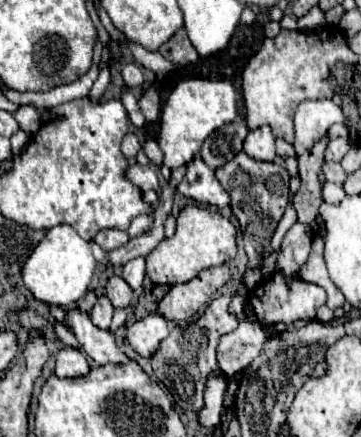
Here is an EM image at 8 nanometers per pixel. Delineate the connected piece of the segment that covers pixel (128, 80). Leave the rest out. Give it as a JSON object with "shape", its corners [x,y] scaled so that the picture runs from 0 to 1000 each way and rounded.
{"shape":[[[360,144],[338,158],[338,176],[343,176],[343,190],[355,199],[393,199],[399,190],[399,176],[393,176],[393,158],[382,144]]]}

